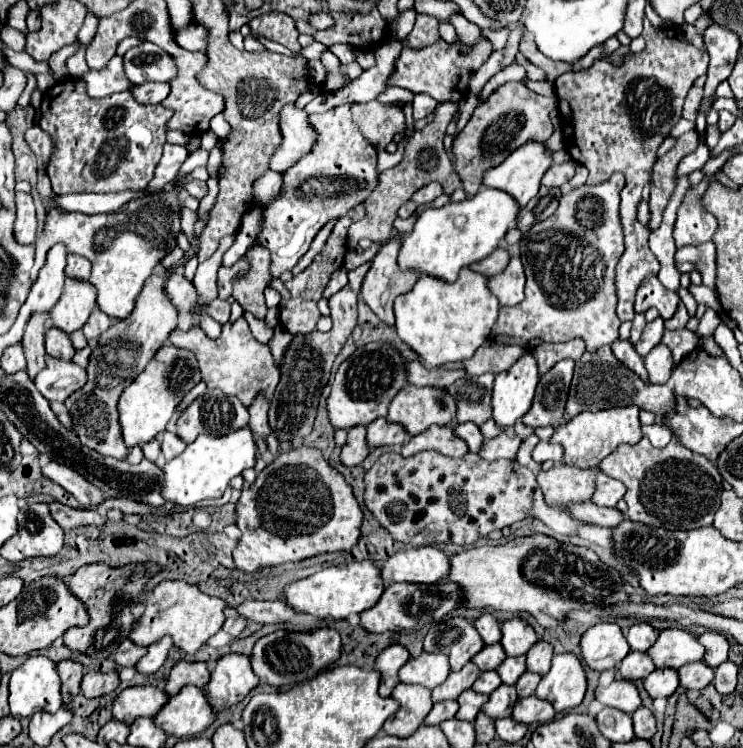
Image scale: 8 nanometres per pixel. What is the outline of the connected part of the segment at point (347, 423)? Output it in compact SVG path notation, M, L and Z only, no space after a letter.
M376 341L356 349L336 371L334 387L328 397L330 423L336 429L368 425L378 417L386 417L386 409L396 393L408 383L408 359L404 359L394 343Z

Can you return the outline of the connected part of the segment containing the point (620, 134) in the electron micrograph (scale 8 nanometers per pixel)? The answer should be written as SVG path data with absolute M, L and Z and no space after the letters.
M644 19L642 37L646 39L646 49L640 53L628 53L620 67L610 65L606 59L596 59L592 67L568 71L556 79L566 149L574 161L590 171L586 183L604 183L612 177L612 173L622 173L626 177L624 203L620 209L626 249L616 265L616 313L620 321L634 319L634 293L638 291L638 285L644 277L658 275L660 271L660 263L648 247L650 229L636 219L642 189L650 183L652 167L658 161L658 147L682 117L686 93L694 79L706 75L708 69L708 53L694 49L684 39L678 25L658 31L648 19Z

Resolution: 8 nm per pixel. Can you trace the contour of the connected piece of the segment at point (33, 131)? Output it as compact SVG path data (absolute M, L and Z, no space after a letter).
M34 125L26 131L26 141L38 157L38 169L46 171L46 161L50 161L50 153L54 153L54 139L38 125Z

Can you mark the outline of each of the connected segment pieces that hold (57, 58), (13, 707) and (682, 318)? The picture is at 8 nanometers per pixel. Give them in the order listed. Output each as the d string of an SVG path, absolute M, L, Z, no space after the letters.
M76 41L76 43L72 43L72 45L60 49L58 53L54 53L54 55L48 59L50 69L54 71L54 79L64 79L64 77L68 77L68 71L66 71L66 59L68 59L70 55L74 55L78 49L80 49L80 43Z
M30 655L10 677L10 713L14 717L30 717L36 711L56 713L62 707L62 691L56 663L44 655Z
M680 302L678 309L671 319L665 320L665 329L668 330L678 330L686 327L689 321L689 315L686 307L682 302Z

